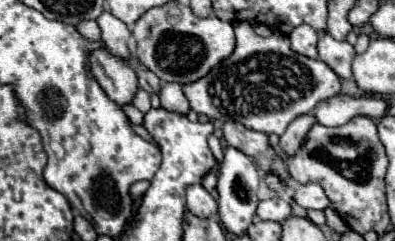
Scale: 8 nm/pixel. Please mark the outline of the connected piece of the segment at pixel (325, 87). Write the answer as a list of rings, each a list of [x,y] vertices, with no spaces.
[[[236,23],[234,31],[234,53],[206,77],[182,87],[192,111],[198,115],[238,121],[246,129],[282,135],[290,121],[310,113],[320,101],[340,93],[340,77],[326,63],[294,53],[286,35],[276,31],[268,39],[258,37],[252,23]]]

